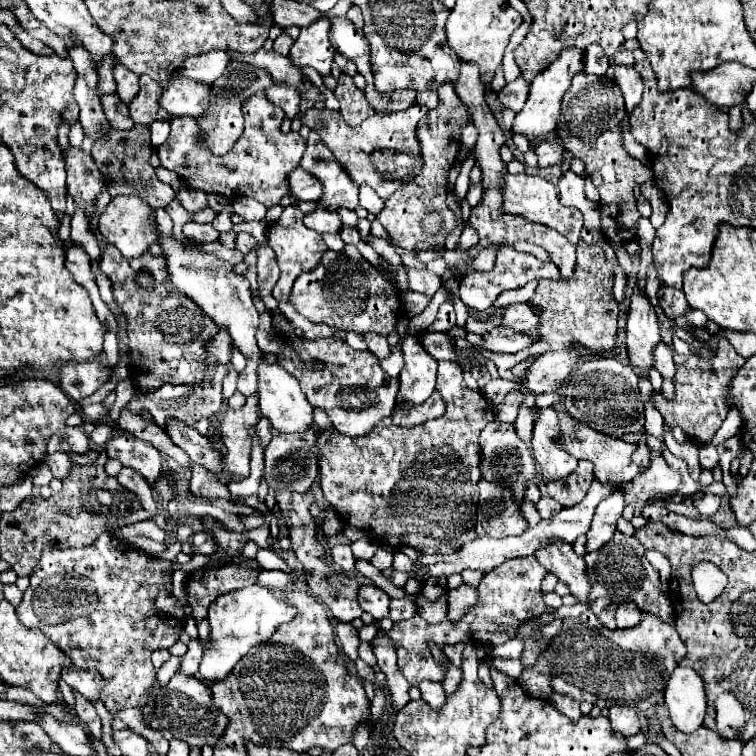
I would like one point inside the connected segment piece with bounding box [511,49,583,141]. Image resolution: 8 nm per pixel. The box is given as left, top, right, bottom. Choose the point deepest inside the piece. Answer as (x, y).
(537, 118)

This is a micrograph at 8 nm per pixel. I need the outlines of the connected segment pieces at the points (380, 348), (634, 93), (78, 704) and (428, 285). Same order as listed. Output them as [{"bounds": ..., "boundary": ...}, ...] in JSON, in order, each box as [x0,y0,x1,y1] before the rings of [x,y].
[{"bounds":[363,333,391,359],"boundary":[[[365,333],[363,339],[367,341],[369,351],[371,351],[377,359],[385,359],[385,357],[389,357],[391,349],[389,349],[389,343],[387,343],[385,337],[381,337],[381,335],[377,335],[377,333]]]},{"bounds":[613,65,643,113],"boundary":[[[619,65],[619,67],[613,69],[613,79],[621,87],[627,113],[631,113],[641,103],[641,95],[643,95],[643,83],[641,83],[639,73],[633,67]]]},{"bounds":[73,689,101,737],"boundary":[[[73,689],[73,695],[75,695],[75,711],[77,711],[77,715],[91,727],[91,733],[95,737],[101,737],[101,719],[97,715],[97,711],[93,709],[93,705],[87,699],[83,699],[81,693],[77,693],[75,689]]]},{"bounds":[407,267,443,297],"boundary":[[[407,267],[407,279],[409,279],[409,289],[411,291],[419,291],[427,297],[433,297],[437,293],[437,289],[441,289],[441,285],[443,285],[443,279],[437,277],[429,269]]]}]

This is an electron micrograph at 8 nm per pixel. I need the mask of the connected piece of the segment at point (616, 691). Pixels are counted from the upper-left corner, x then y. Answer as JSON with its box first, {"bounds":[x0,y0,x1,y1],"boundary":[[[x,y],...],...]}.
{"bounds":[519,609,685,711],"boundary":[[[647,609],[641,611],[641,623],[633,629],[607,629],[597,621],[593,611],[585,611],[577,619],[563,619],[563,631],[541,655],[541,661],[537,661],[539,667],[525,669],[519,683],[531,697],[549,699],[553,693],[549,677],[559,675],[571,679],[575,687],[587,687],[589,693],[611,705],[629,705],[647,711],[663,701],[667,679],[685,653],[675,627]]]}

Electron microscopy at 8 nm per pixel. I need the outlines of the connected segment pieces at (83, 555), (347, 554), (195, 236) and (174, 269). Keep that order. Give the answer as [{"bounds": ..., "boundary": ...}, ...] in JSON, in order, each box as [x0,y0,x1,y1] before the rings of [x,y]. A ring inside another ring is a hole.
[{"bounds":[17,531,179,709],"boundary":[[[109,531],[101,533],[97,541],[82,549],[43,549],[43,557],[35,571],[31,573],[31,585],[23,595],[21,605],[17,607],[17,615],[21,623],[27,627],[41,629],[51,641],[73,661],[73,665],[83,669],[97,669],[105,681],[101,689],[101,701],[107,709],[125,709],[125,707],[141,707],[145,705],[147,689],[155,681],[155,667],[151,663],[151,653],[155,649],[169,649],[179,639],[179,625],[175,619],[159,621],[147,619],[153,617],[155,605],[153,599],[161,589],[171,587],[171,577],[165,573],[171,569],[169,561],[161,561],[157,557],[149,557],[135,547],[123,543],[123,569],[117,561],[113,561],[113,539]],[[123,595],[123,605],[115,605]]]},{"bounds":[331,545,355,571],"boundary":[[[335,545],[331,549],[331,555],[333,555],[333,561],[339,569],[343,571],[355,571],[355,557],[351,553],[351,549],[347,545]]]},{"bounds":[182,222,219,244],"boundary":[[[188,222],[183,226],[182,232],[186,238],[197,244],[213,242],[219,238],[219,232],[211,224]]]},{"bounds":[159,237,261,361],"boundary":[[[159,237],[159,243],[161,243],[163,255],[167,259],[167,269],[169,269],[173,287],[181,289],[189,297],[193,297],[193,301],[197,301],[197,305],[205,309],[205,313],[215,321],[215,325],[219,329],[227,329],[231,333],[233,343],[243,351],[245,357],[253,357],[259,361],[261,351],[259,351],[257,341],[255,341],[259,313],[253,305],[249,283],[245,281],[245,277],[235,275],[231,263],[221,261],[215,255],[201,253],[197,245],[193,245],[191,249],[183,249],[173,237],[171,239]]]}]

